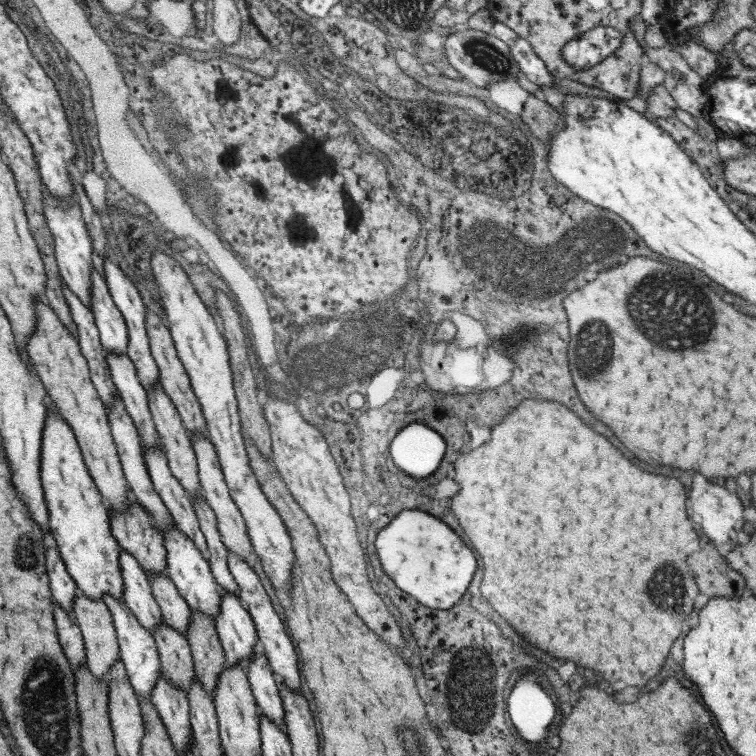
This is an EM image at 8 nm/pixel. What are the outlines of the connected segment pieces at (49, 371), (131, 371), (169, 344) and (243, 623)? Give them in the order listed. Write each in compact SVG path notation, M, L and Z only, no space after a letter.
M46 300L36 304L36 326L29 338L27 352L48 397L72 434L76 435L84 462L107 508L120 512L127 509L130 503L129 486L109 428L108 410L91 381L89 366L81 354L78 339L60 322Z
M106 353L106 359L112 382L141 436L142 446L162 447L149 409L148 393L136 375L134 363L127 354Z
M147 310L146 312L145 327L149 336L152 357L159 368L159 384L176 407L184 428L190 436L191 434L207 435L207 423L205 422L201 404L191 387L189 376L185 371L182 361L178 359L169 328L162 324L162 320L152 310Z
M223 589L215 629L225 652L226 666L238 663L248 666L259 647L259 638L250 613L242 607L236 593Z

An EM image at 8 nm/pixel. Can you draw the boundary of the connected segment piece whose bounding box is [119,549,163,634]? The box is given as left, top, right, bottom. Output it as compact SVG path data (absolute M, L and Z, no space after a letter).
M127 550L119 554L123 583L123 601L140 624L152 634L161 625L163 616L153 597L151 584L141 564Z

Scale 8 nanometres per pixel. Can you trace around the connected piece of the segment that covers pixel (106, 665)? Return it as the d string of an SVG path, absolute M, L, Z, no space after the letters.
M80 590L75 592L72 614L80 627L90 672L101 681L119 657L119 642L111 612L102 599L89 599Z

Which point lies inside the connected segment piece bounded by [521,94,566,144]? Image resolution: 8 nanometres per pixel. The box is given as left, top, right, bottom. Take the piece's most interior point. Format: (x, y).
(544, 120)

